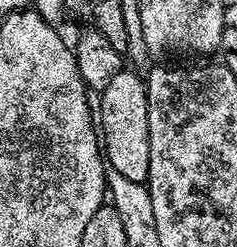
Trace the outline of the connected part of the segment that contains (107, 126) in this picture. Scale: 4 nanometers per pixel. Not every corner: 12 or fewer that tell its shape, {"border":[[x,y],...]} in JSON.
{"border":[[124,67],[101,90],[101,152],[135,183],[149,175],[146,80]]}

